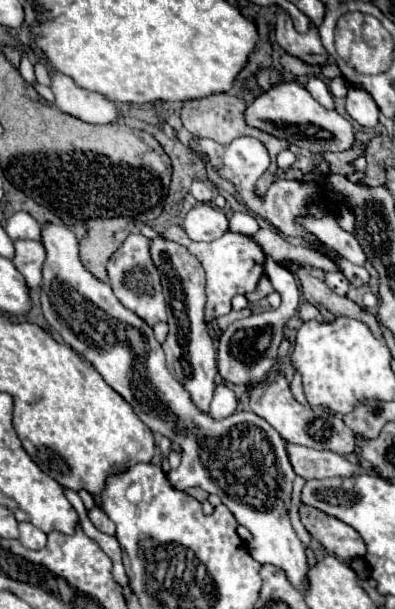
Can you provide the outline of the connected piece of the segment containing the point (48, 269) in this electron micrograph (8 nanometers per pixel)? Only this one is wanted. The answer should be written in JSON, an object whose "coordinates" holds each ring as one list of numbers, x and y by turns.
{"coordinates":[[49,221,41,223,41,229,41,243,47,251,43,263,41,307,51,329,95,367,105,383,133,407,135,415,153,433,175,441,183,449,179,469,167,473,171,485,179,491,201,487,207,493,219,495,237,523,251,531,255,539,247,545,251,557,259,563,281,567,293,587,303,591,307,585,305,547,295,535,287,515,295,471,289,463,281,435,251,411,235,411,225,419,213,419,209,413,199,413,187,389,169,373,153,327,131,313,107,283,97,281,83,267,75,233,65,225]]}

